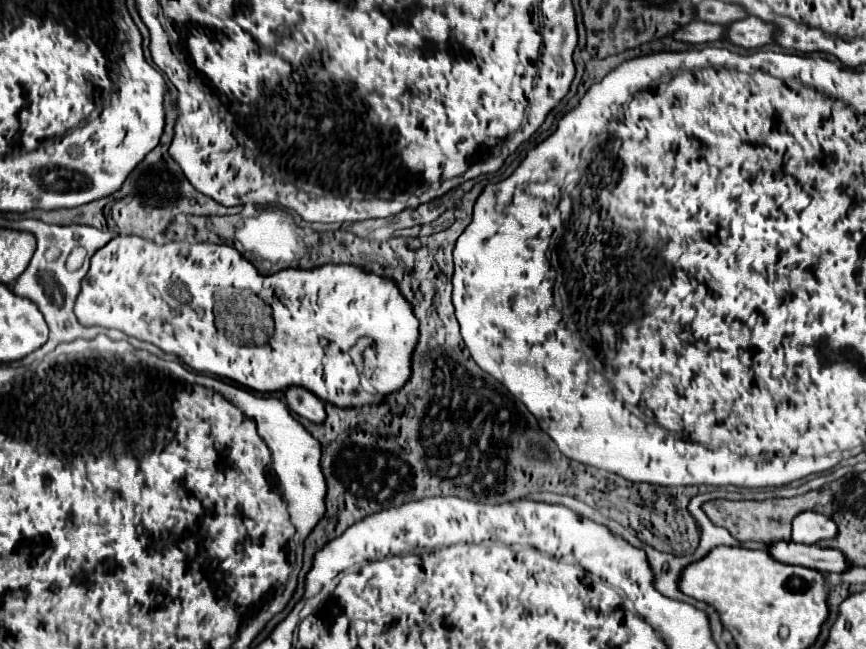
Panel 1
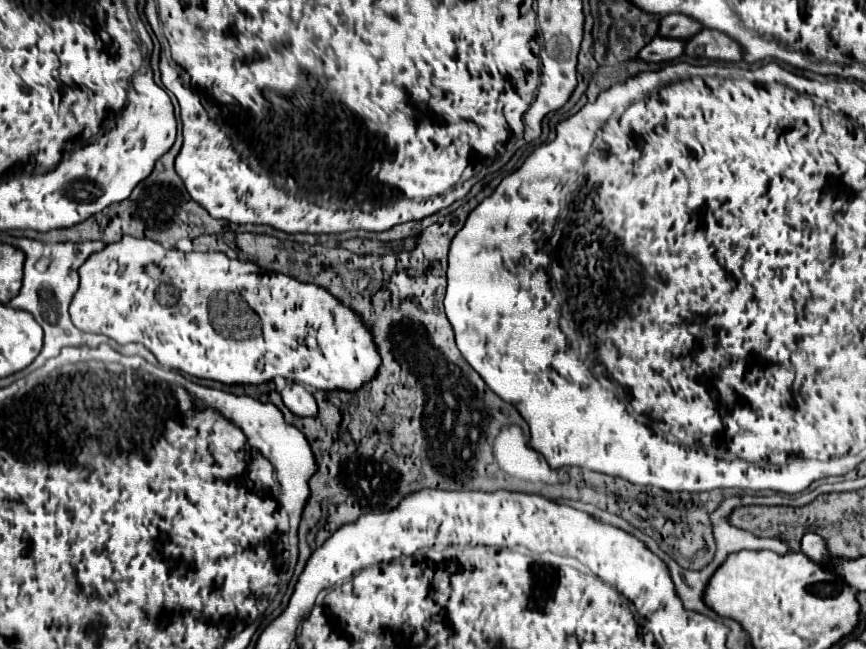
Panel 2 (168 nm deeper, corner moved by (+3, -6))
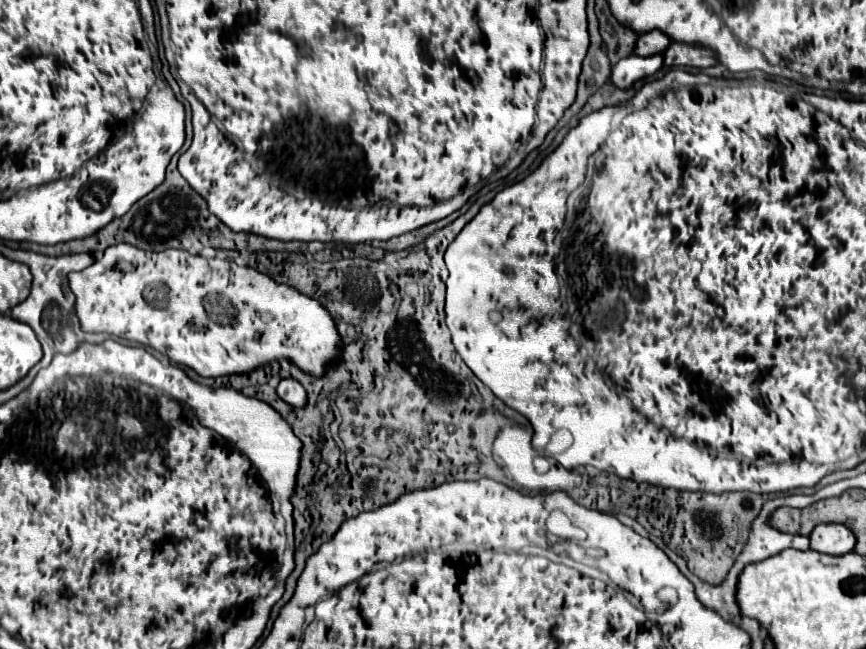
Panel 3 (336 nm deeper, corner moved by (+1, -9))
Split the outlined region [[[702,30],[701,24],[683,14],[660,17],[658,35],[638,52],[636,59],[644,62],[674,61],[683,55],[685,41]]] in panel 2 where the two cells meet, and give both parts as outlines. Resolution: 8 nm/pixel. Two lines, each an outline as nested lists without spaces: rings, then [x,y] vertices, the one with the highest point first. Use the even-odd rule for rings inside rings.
[[[667,14],[660,17],[658,35],[665,38],[686,41],[702,30],[701,24],[683,14]]]
[[[656,36],[642,48],[641,52],[638,52],[635,58],[650,63],[668,63],[683,55],[684,45],[683,40]]]

